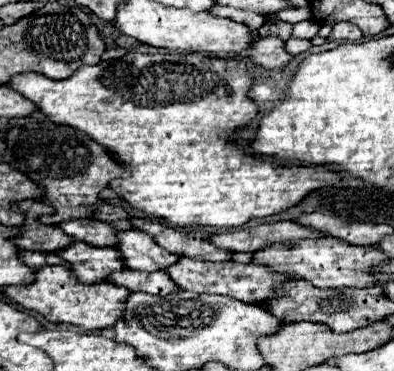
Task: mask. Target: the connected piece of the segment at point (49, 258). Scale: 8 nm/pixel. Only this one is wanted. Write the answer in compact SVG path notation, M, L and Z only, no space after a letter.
M21 251L23 259L27 263L27 267L31 269L39 269L43 265L55 265L55 259L59 259L57 253L37 253L37 251Z

